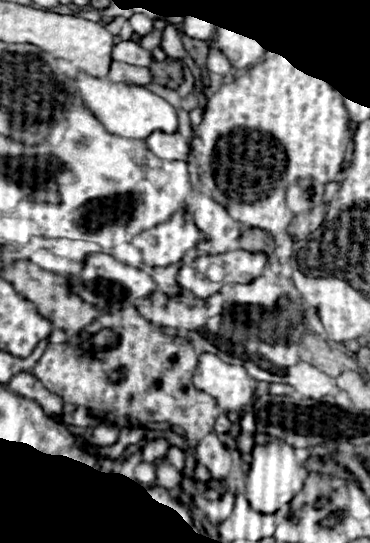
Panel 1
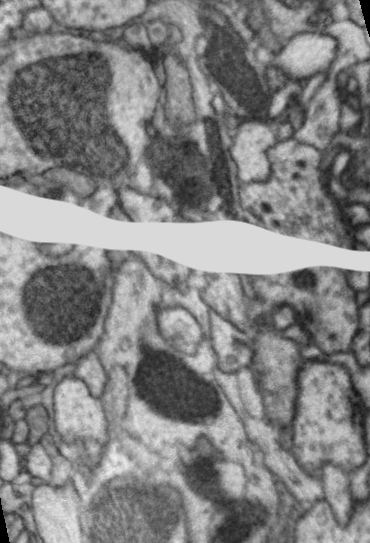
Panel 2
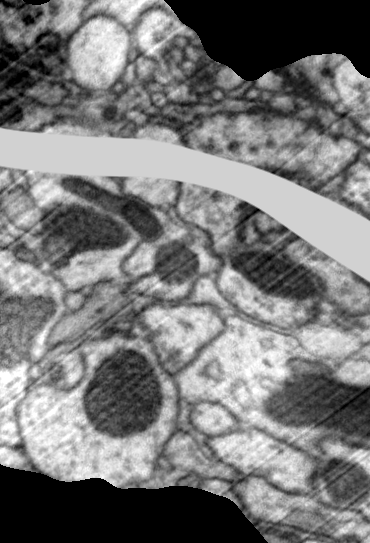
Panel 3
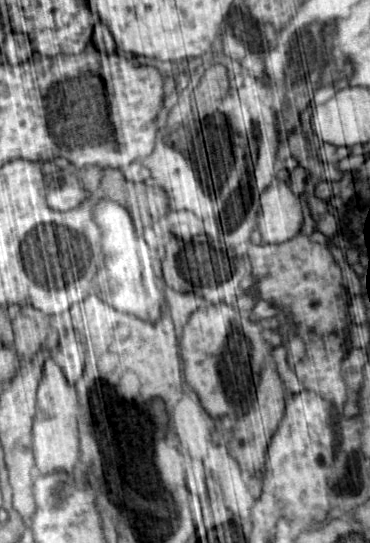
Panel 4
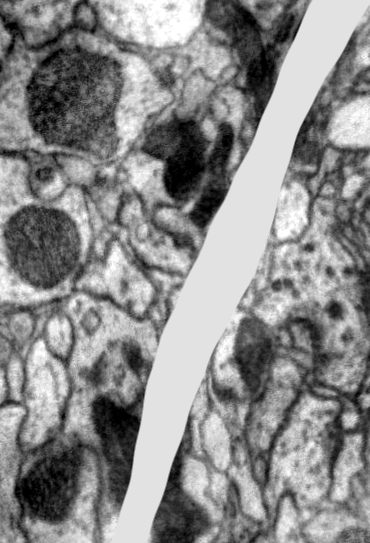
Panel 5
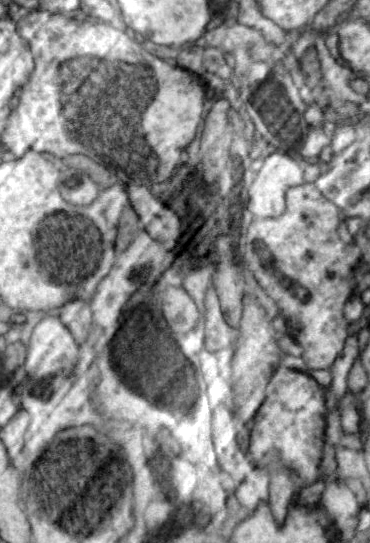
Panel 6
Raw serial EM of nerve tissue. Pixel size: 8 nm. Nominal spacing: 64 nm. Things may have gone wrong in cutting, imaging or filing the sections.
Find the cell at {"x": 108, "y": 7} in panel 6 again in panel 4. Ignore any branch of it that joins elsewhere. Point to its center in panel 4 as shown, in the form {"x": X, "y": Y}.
{"x": 102, "y": 39}

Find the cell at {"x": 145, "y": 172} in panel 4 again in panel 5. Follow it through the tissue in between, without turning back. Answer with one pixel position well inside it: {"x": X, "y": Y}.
{"x": 108, "y": 173}

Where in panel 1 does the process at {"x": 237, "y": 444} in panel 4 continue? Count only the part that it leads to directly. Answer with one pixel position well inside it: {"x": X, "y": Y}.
{"x": 53, "y": 297}

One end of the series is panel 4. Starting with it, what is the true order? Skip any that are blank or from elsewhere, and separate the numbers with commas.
4, 3, 5, 1, 2, 6

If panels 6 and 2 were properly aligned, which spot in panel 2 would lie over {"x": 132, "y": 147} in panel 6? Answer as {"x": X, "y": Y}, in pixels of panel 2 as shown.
{"x": 104, "y": 144}

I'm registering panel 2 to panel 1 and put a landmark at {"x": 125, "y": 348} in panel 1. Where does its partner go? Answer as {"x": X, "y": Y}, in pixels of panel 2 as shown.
{"x": 280, "y": 295}

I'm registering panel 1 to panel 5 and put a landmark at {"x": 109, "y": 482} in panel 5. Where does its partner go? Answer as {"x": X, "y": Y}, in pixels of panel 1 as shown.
{"x": 4, "y": 138}

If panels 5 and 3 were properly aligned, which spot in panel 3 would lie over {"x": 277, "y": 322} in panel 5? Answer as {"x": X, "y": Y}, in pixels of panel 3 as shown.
{"x": 242, "y": 237}

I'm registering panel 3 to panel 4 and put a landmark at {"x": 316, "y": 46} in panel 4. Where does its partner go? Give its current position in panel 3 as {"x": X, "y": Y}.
{"x": 19, "y": 64}

